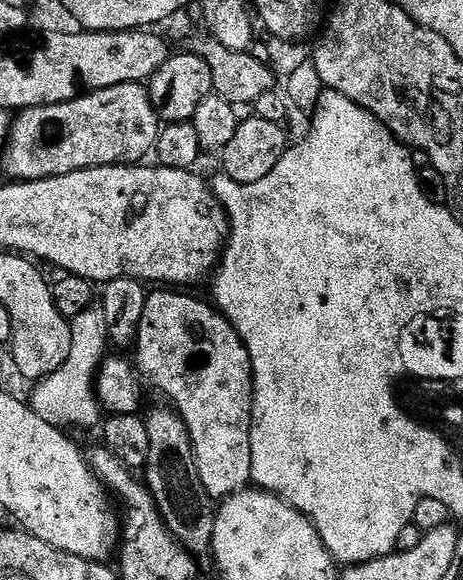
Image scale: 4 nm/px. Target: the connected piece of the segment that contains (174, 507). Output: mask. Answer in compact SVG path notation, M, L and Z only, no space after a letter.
M174 409L155 410L146 415L149 428L149 460L145 467L145 485L151 491L163 523L192 556L210 555L215 541L216 503L205 492L199 479L199 467L191 449L187 428Z

